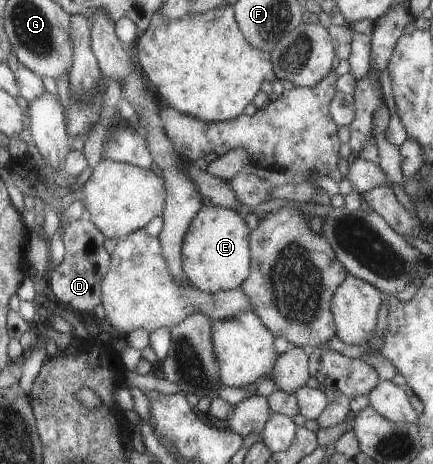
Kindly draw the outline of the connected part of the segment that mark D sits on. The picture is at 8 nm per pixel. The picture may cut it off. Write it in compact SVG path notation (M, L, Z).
M85 217L64 225L62 229L64 256L56 267L52 267L49 280L50 291L62 306L90 314L94 306L100 303L100 282L107 272L110 259L110 254L104 249L103 240L100 230Z

